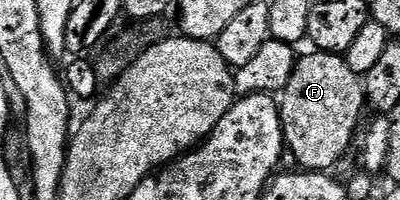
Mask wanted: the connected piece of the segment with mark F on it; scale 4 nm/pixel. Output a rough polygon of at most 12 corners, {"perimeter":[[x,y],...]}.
{"perimeter":[[298,56],[279,97],[286,148],[328,172],[366,108],[344,56]]}

